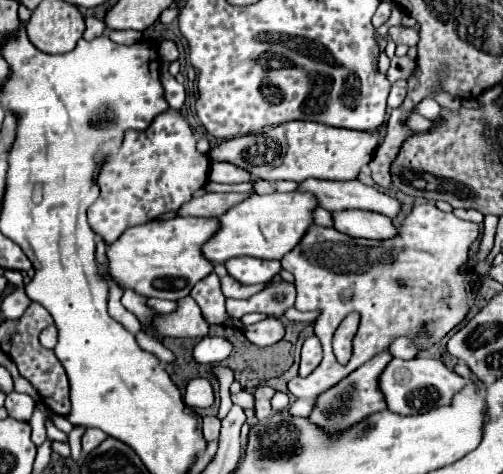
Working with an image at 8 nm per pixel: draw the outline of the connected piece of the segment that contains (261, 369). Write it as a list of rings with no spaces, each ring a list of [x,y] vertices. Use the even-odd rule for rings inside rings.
[[[210,326],[210,336],[222,336],[222,338],[228,338],[230,342],[234,342],[234,350],[232,354],[220,362],[220,366],[228,366],[236,380],[242,384],[242,388],[256,388],[260,386],[262,382],[270,380],[270,378],[276,378],[280,374],[284,374],[290,366],[292,366],[292,344],[286,342],[286,340],[280,340],[276,342],[274,346],[268,346],[268,348],[260,348],[260,346],[254,346],[252,342],[246,340],[246,336],[242,334],[240,328],[228,328],[228,326]]]

